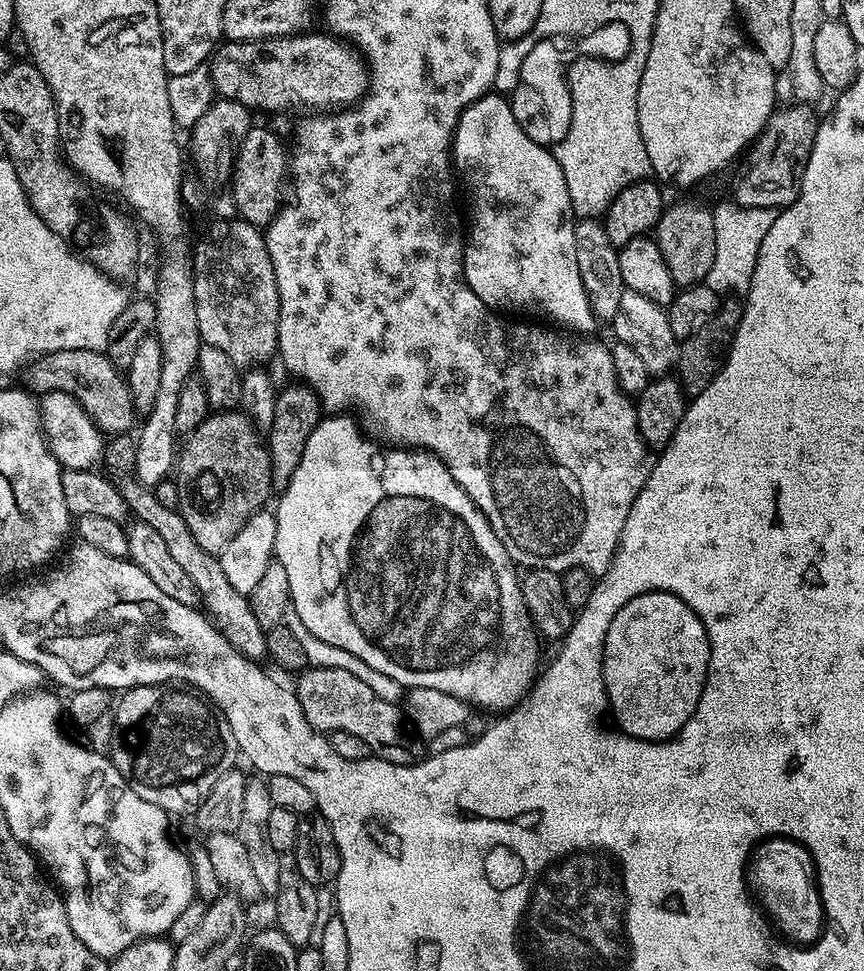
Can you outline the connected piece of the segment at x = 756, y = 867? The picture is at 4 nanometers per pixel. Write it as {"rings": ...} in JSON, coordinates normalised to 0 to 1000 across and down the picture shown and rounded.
{"rings":[[[894,867],[884,871],[870,890],[868,904],[870,910],[882,917],[884,929],[894,935],[894,939],[898,939],[905,945],[905,950],[910,950],[912,958],[921,966],[938,968],[944,964],[949,954],[949,933],[938,912],[940,896],[938,896],[935,882],[926,873],[910,867]]]}

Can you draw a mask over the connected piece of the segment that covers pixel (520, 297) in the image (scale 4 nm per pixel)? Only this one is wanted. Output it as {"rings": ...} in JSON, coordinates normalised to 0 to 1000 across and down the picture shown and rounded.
{"rings":[[[566,97],[553,101],[546,108],[538,111],[536,117],[530,122],[528,134],[523,138],[523,156],[521,164],[527,176],[537,184],[537,189],[542,193],[543,204],[542,218],[546,221],[546,232],[539,235],[539,246],[537,249],[537,285],[558,307],[558,311],[564,317],[569,318],[575,323],[588,323],[583,321],[631,321],[644,334],[681,334],[688,330],[685,315],[681,310],[678,299],[674,295],[674,282],[669,278],[669,262],[664,257],[664,219],[660,208],[660,196],[655,196],[655,183],[652,182],[649,168],[644,166],[640,158],[628,148],[623,148],[609,142],[609,138],[600,130],[600,122],[595,122],[595,113],[587,102],[583,103],[573,97]]]}

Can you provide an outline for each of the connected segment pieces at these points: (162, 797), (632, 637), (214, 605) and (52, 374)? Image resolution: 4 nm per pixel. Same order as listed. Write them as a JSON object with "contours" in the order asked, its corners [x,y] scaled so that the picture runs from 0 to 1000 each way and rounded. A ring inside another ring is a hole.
{"contours":[[[[160,705],[138,719],[127,782],[150,814],[200,841],[230,836],[248,805],[274,790],[275,771],[266,744],[251,726],[208,706]]],[[[755,606],[750,608],[750,613],[743,612],[743,616],[737,618],[729,616],[729,620],[723,620],[723,618],[713,618],[713,620],[720,620],[720,628],[704,643],[699,657],[697,657],[697,669],[694,669],[701,723],[713,744],[720,748],[720,752],[727,758],[738,760],[743,764],[766,764],[766,762],[782,760],[785,737],[789,746],[794,737],[799,735],[799,731],[803,729],[810,706],[813,706],[815,690],[806,688],[806,680],[824,680],[824,661],[819,657],[819,651],[815,651],[817,647],[815,636],[789,614],[766,608],[766,606]],[[749,650],[755,654],[755,667],[759,671],[750,671]]],[[[149,492],[138,499],[139,507],[144,510],[144,518],[149,528],[159,536],[169,538],[177,546],[183,546],[184,552],[192,557],[201,579],[225,599],[227,613],[235,629],[243,635],[245,643],[258,653],[262,661],[271,665],[287,680],[301,682],[310,675],[308,665],[308,648],[299,645],[299,636],[294,636],[294,628],[287,622],[287,615],[275,612],[271,604],[257,591],[253,576],[247,570],[234,566],[229,558],[225,558],[225,550],[220,550],[220,542],[208,531],[207,526],[196,525],[193,521],[183,518],[179,506],[171,504],[156,492]]],[[[74,360],[38,372],[31,378],[31,399],[38,405],[75,404],[81,406],[104,426],[106,434],[122,447],[148,447],[160,433],[157,418],[148,401],[145,384],[127,373],[120,363],[109,360]]]]}

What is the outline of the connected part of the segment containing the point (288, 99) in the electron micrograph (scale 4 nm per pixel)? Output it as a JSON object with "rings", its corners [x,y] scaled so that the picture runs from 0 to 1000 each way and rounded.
{"rings":[[[366,32],[316,37],[314,41],[256,44],[243,64],[251,100],[270,103],[297,116],[339,115],[346,122],[370,122],[416,107],[428,90],[421,59],[406,44]]]}

